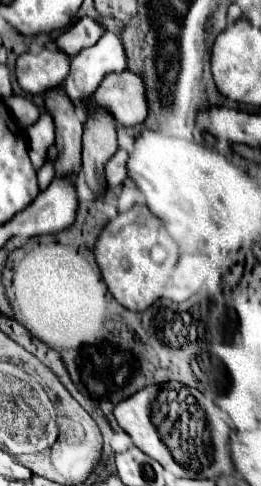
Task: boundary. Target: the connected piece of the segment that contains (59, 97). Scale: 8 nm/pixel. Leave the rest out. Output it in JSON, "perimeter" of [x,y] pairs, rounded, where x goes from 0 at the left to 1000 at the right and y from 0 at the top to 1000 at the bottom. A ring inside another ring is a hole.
{"perimeter":[[[241,177],[195,181],[172,193],[172,222],[211,247],[211,300],[226,309],[218,325],[203,329],[211,362],[264,362],[264,354],[303,362],[318,255],[295,243],[264,198],[249,198]]]}

